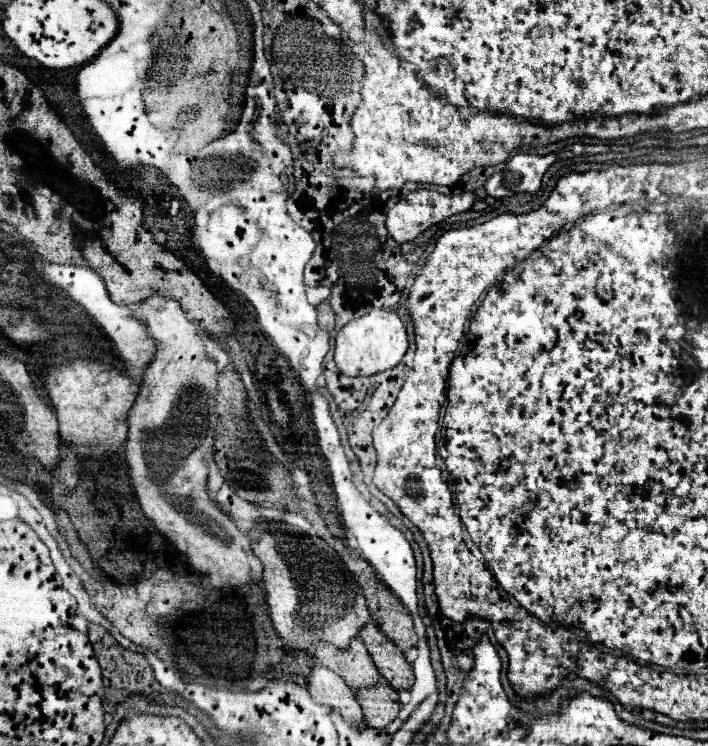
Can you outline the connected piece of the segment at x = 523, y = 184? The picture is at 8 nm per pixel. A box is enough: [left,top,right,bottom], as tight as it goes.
[486,153,558,198]

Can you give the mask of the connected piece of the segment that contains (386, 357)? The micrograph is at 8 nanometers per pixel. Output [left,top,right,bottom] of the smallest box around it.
[334,308,408,376]

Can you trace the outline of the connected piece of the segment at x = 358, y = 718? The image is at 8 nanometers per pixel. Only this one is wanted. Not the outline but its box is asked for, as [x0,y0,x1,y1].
[308,666,364,728]

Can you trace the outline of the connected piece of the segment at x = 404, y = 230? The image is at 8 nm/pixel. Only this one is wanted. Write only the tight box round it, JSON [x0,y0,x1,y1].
[386,188,476,244]

